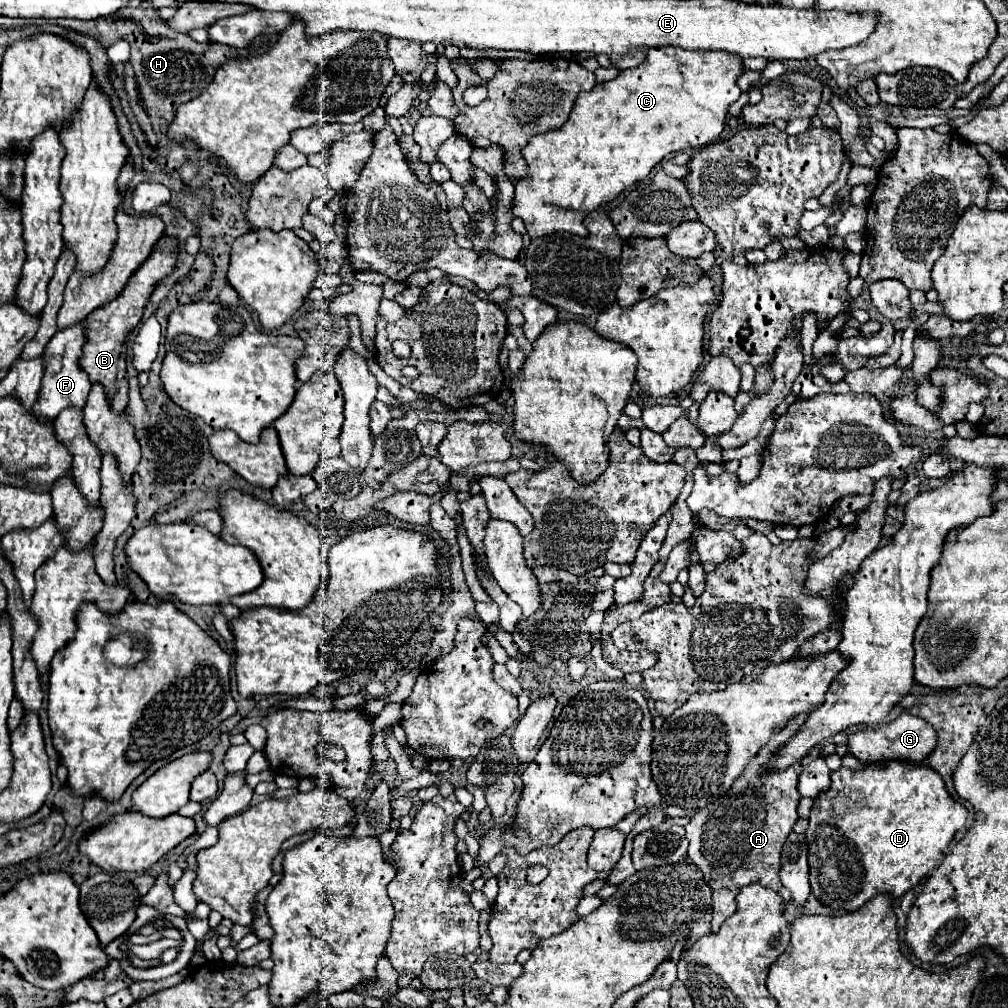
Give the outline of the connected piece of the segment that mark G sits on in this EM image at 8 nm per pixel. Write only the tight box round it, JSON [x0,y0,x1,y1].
[848,714,936,764]

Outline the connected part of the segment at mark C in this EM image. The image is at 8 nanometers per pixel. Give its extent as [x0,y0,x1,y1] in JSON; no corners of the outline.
[512,46,742,238]

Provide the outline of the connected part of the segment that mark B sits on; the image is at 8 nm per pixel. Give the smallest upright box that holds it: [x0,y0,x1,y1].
[78,236,178,412]

